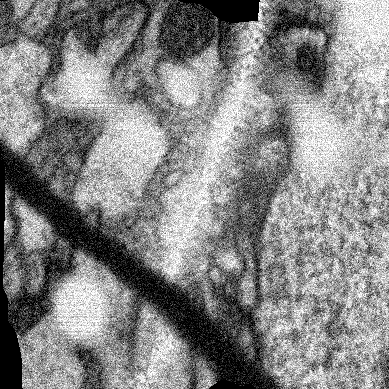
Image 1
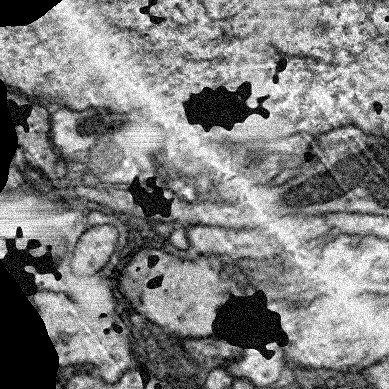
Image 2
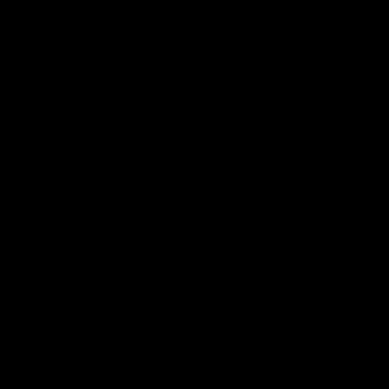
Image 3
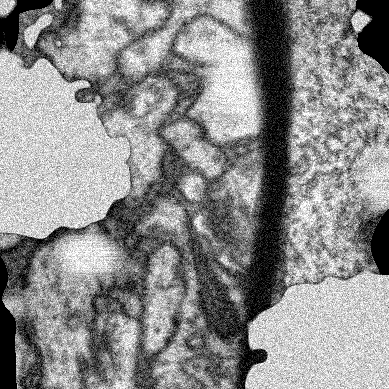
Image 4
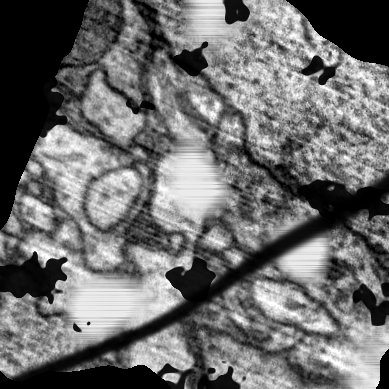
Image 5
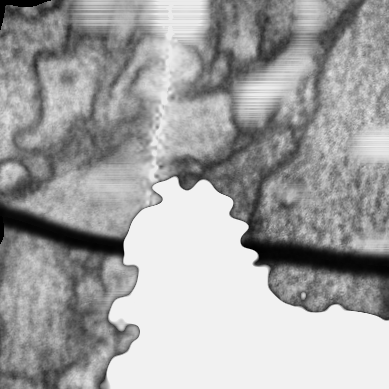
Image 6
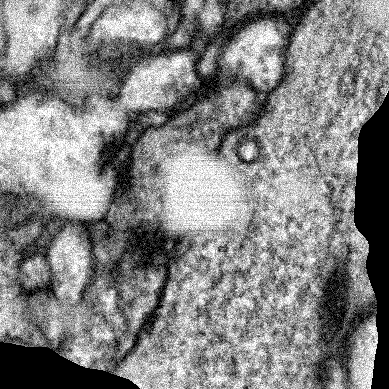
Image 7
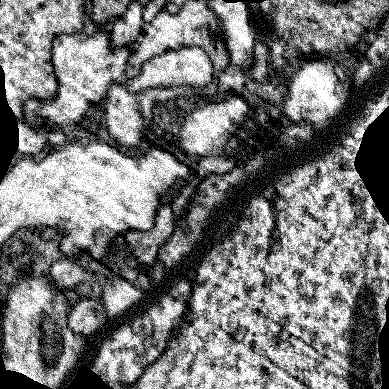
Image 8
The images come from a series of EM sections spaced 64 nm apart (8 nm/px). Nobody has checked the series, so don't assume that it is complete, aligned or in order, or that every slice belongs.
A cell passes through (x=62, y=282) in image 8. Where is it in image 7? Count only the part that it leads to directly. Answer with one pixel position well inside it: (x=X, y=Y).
(x=23, y=237)

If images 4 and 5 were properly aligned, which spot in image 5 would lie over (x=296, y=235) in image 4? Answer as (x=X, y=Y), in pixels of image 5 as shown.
(x=375, y=142)

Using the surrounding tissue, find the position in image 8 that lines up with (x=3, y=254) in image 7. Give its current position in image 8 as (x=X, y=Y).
(x=55, y=289)

